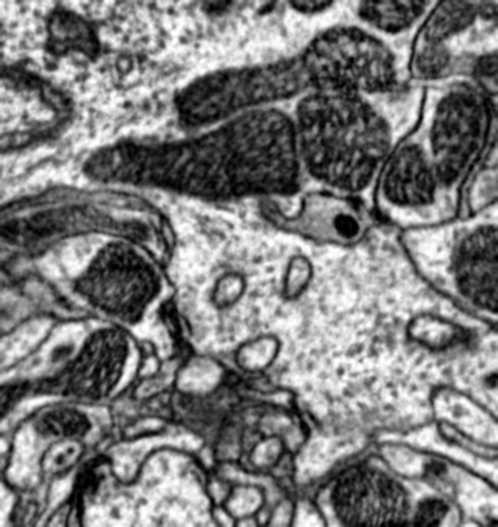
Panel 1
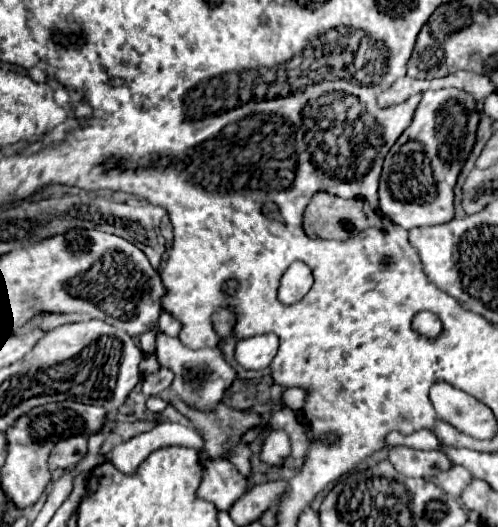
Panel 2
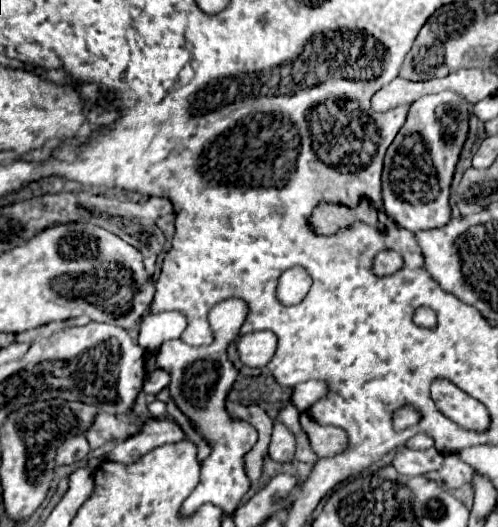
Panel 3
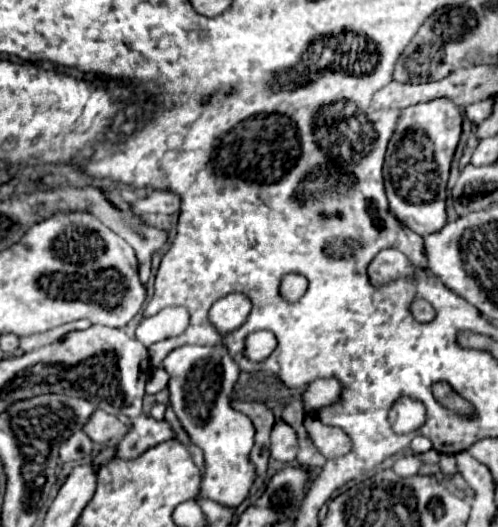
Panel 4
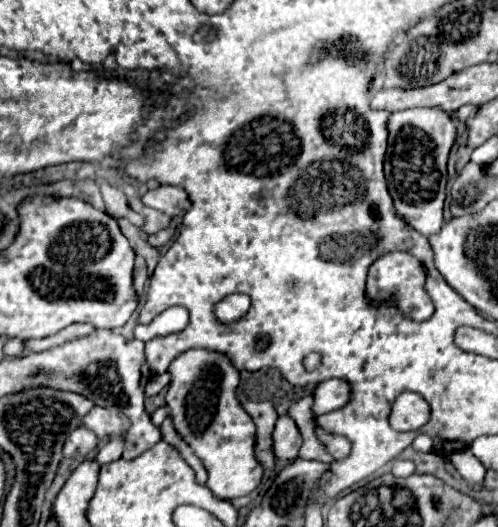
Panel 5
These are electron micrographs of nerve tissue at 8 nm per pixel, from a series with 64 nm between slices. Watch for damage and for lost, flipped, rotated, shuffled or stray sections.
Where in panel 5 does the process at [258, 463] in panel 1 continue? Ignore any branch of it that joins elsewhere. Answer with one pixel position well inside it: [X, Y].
[287, 441]

